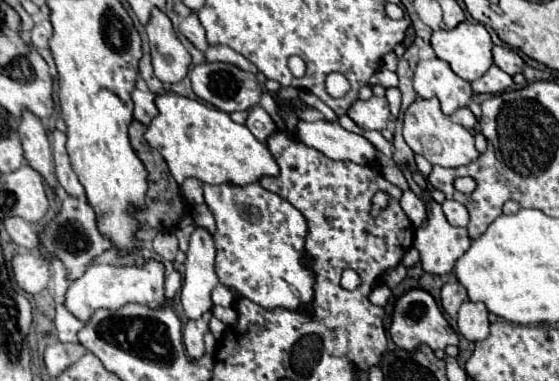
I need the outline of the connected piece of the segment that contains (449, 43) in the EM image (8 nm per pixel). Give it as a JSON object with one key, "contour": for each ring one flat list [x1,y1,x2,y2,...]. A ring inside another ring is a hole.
{"contour":[[463,21,455,29,449,29,449,31,439,29,431,37,431,45,433,45,437,57,447,61,451,65,453,73,459,75,461,79,469,81,469,83,473,83,479,77,483,77,485,71,493,65,493,41,491,41,489,31,481,23]]}

